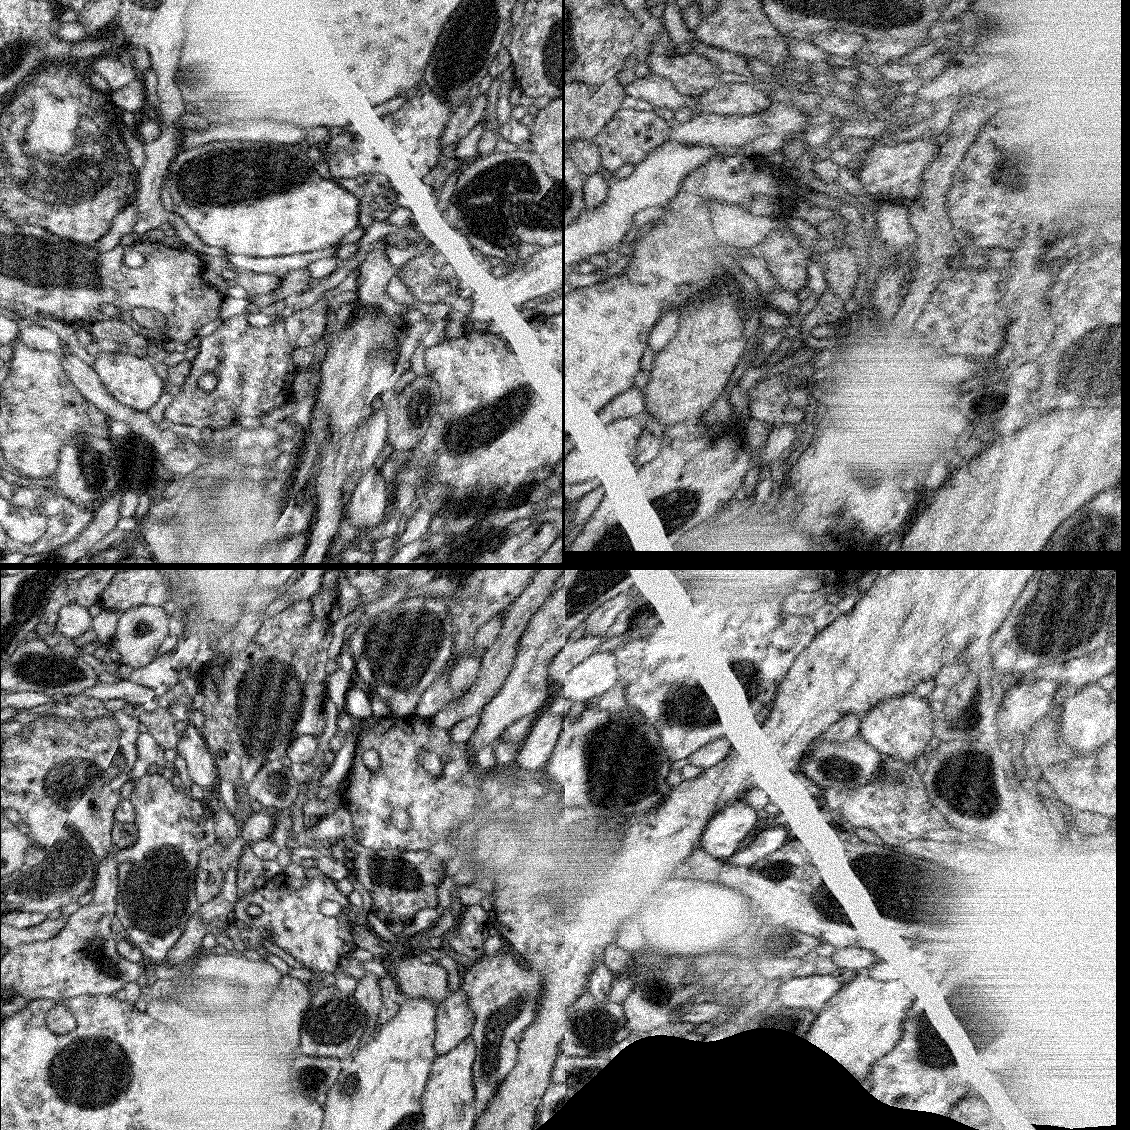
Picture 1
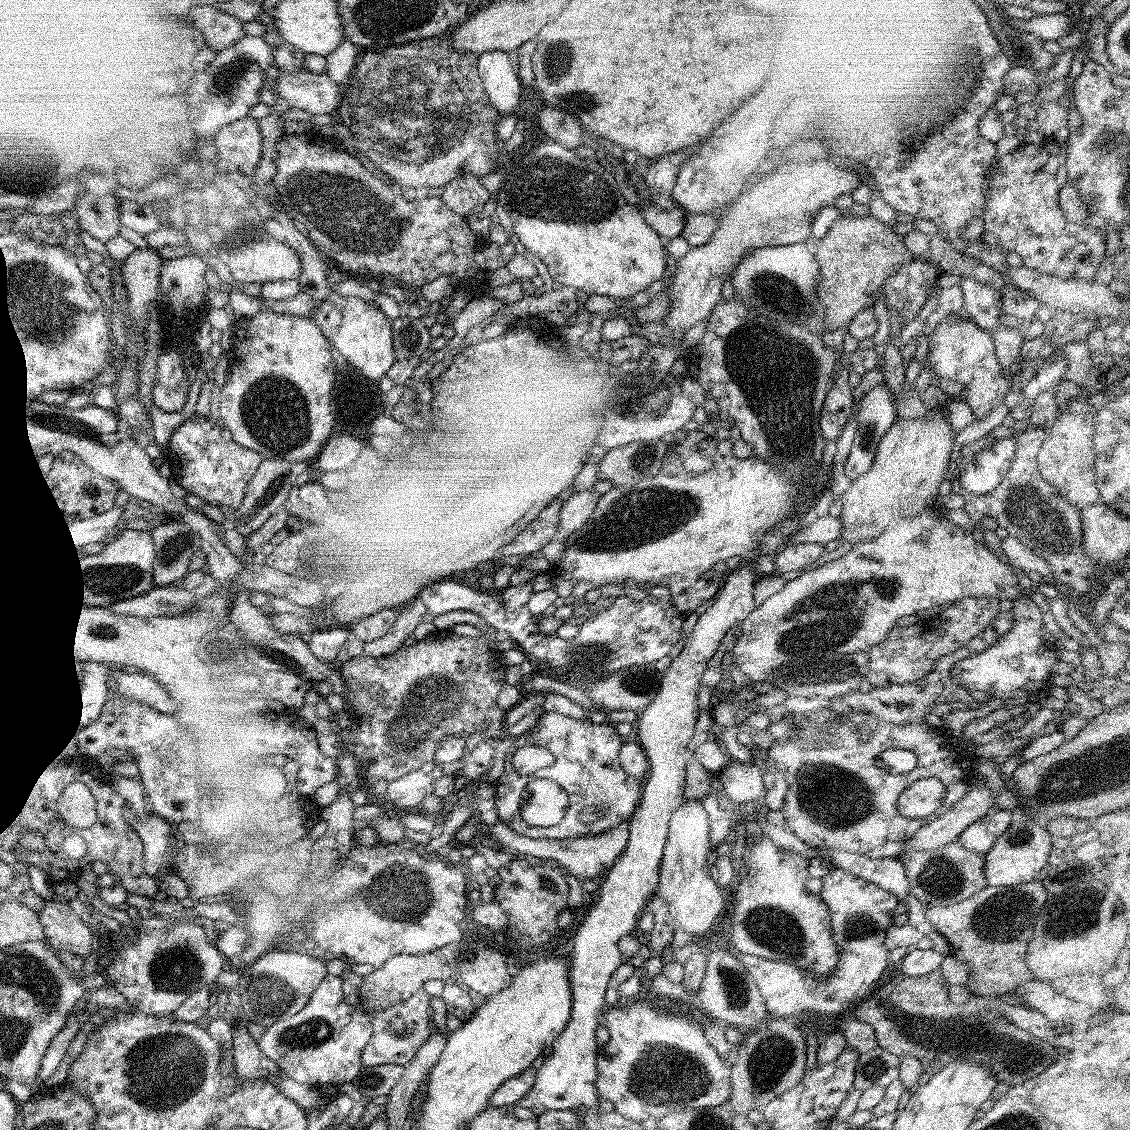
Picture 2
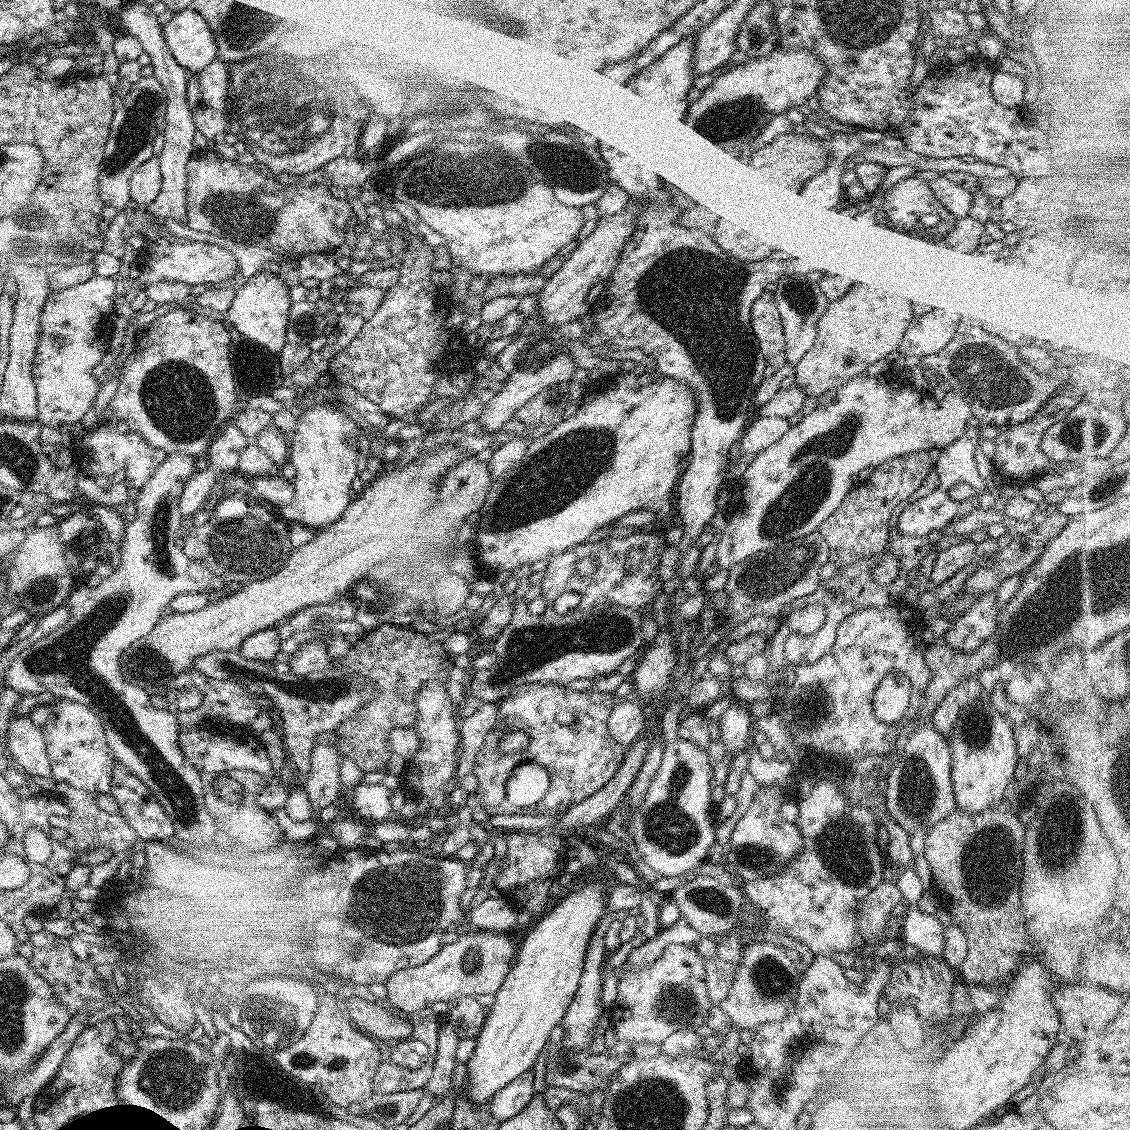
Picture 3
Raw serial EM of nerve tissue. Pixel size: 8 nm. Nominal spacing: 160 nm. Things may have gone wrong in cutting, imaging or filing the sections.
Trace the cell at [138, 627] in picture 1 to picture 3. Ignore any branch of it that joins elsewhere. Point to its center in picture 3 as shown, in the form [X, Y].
[83, 663]

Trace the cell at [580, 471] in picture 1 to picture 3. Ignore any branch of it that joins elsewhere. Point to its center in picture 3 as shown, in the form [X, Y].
[765, 431]

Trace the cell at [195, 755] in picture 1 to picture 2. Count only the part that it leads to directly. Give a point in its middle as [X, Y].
[274, 733]

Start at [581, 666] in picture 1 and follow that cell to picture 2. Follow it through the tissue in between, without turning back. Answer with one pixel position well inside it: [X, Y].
[742, 782]

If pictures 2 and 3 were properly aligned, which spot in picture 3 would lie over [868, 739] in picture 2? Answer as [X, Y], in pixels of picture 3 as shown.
[838, 628]

